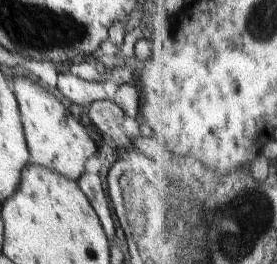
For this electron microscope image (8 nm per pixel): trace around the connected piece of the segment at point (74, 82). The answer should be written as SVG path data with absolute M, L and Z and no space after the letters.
M60 72L57 80L59 92L77 106L88 108L93 101L108 100L103 83L95 80L83 80L69 72Z

